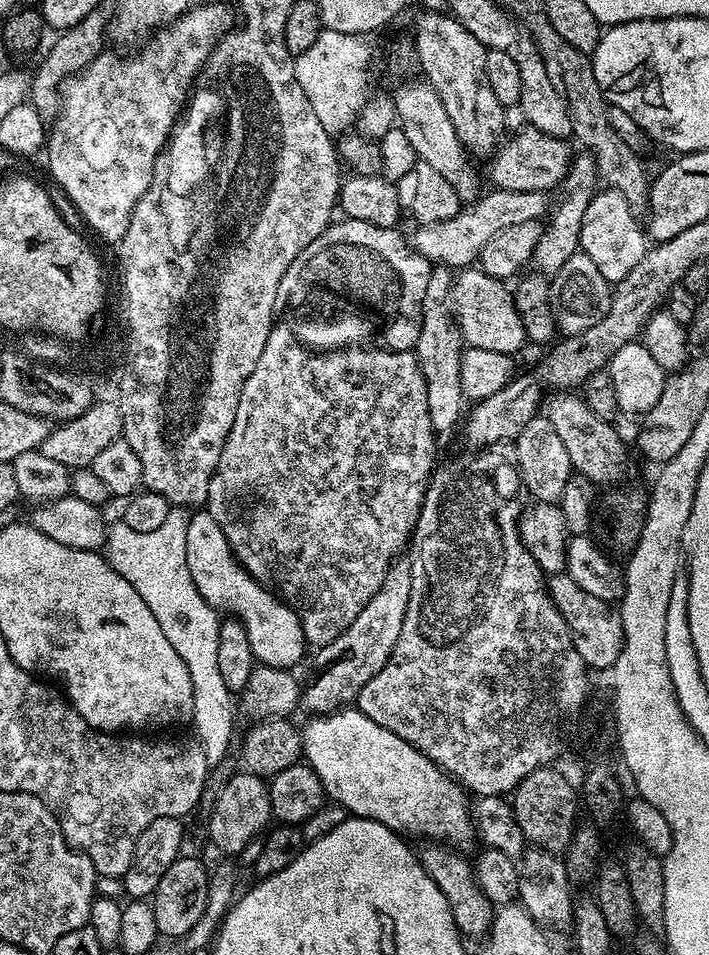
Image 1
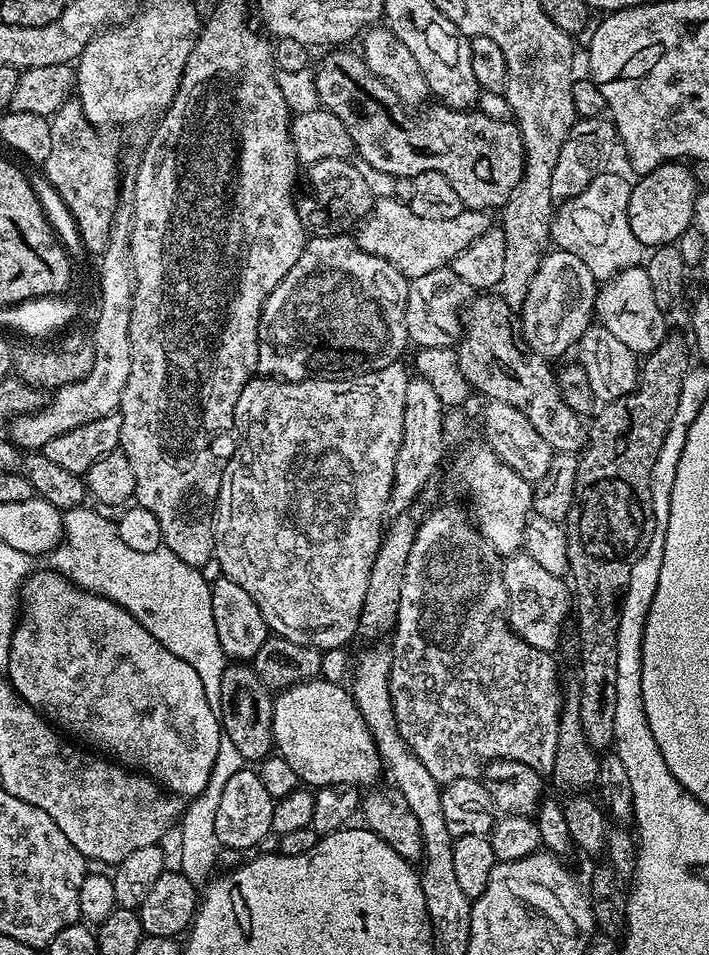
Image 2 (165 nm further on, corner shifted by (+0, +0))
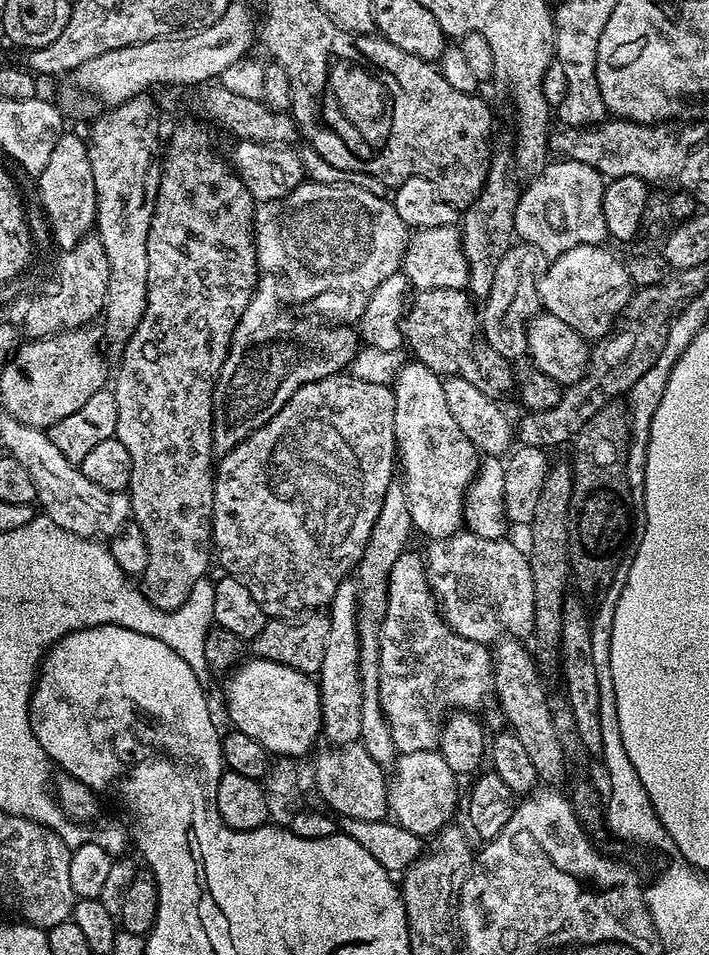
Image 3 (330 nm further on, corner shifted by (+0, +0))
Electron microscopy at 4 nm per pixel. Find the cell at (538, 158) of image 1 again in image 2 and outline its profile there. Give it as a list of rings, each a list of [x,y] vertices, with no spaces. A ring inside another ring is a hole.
[[[340,46],[335,50],[328,50],[319,57],[322,66],[314,66],[314,72],[322,72],[322,68],[326,68],[326,74],[315,76],[316,94],[319,103],[327,112],[332,112],[337,116],[343,124],[348,127],[348,133],[352,139],[352,147],[355,155],[361,156],[363,163],[372,167],[374,170],[385,172],[390,176],[397,178],[411,178],[420,172],[437,172],[442,174],[442,178],[446,178],[446,182],[450,182],[450,186],[454,186],[454,194],[458,194],[461,205],[468,210],[488,210],[491,204],[499,205],[504,197],[510,194],[510,190],[514,190],[514,186],[524,176],[524,143],[522,142],[520,128],[511,119],[499,120],[498,118],[487,117],[479,110],[465,110],[462,108],[446,108],[443,104],[433,103],[433,108],[425,107],[421,116],[412,117],[407,107],[400,103],[400,99],[394,94],[394,90],[390,90],[390,86],[382,78],[378,78],[374,73],[368,71],[363,55],[357,54],[355,51],[347,52],[347,47]]]

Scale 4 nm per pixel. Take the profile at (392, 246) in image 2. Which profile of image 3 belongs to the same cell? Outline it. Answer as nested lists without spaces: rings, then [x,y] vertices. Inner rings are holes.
[[[305,182],[281,200],[263,201],[254,212],[256,262],[265,273],[279,274],[288,279],[296,291],[296,300],[304,301],[325,289],[352,290],[369,294],[386,278],[401,271],[404,248],[410,239],[410,229],[398,218],[391,199],[375,196],[356,182],[320,184]]]

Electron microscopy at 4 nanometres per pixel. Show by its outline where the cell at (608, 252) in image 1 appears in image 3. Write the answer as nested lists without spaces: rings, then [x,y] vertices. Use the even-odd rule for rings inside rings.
[[[556,158],[545,163],[544,167],[531,177],[531,180],[528,189],[525,187],[521,191],[520,201],[516,207],[515,235],[523,243],[538,246],[538,250],[542,250],[549,258],[555,258],[572,247],[583,244],[603,245],[609,239],[606,230],[606,214],[602,214],[602,198],[606,180],[598,170],[577,160]]]

